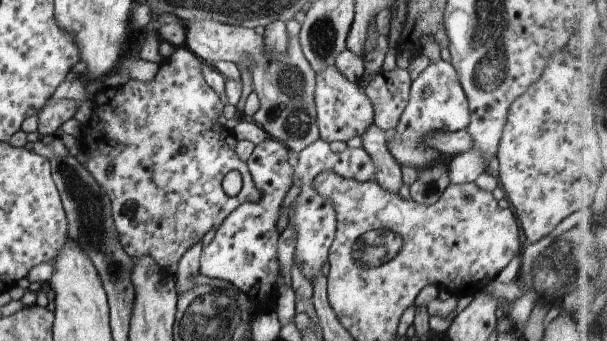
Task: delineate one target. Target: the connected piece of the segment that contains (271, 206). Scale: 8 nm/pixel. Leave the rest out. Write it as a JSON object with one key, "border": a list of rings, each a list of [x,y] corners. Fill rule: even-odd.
{"border":[[[267,138],[255,145],[252,154],[248,156],[247,164],[254,184],[260,194],[260,200],[255,203],[244,203],[240,208],[236,208],[224,224],[216,230],[214,238],[200,255],[200,274],[210,278],[223,278],[233,283],[239,290],[249,295],[251,302],[254,304],[254,316],[248,321],[250,324],[259,315],[265,312],[276,310],[278,300],[278,286],[276,280],[280,276],[280,264],[278,264],[278,240],[280,232],[276,230],[279,213],[282,209],[282,203],[288,190],[292,187],[292,164],[290,150],[279,140]]]}

